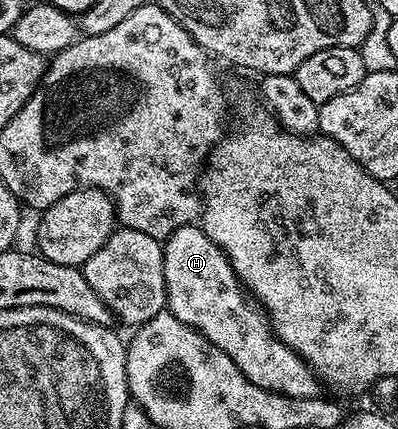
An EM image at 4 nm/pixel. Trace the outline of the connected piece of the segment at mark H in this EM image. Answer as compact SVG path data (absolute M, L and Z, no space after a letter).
M192 224L177 228L177 232L170 234L163 242L163 263L165 264L165 292L167 293L166 309L170 310L177 320L189 324L205 340L217 344L241 372L245 372L245 380L253 380L257 388L265 388L269 392L277 392L281 396L290 398L317 398L321 394L321 383L316 378L305 359L290 348L275 335L271 323L267 321L266 313L258 305L253 304L243 288L243 283L233 272L231 261L227 259L221 248L205 236L202 225Z

